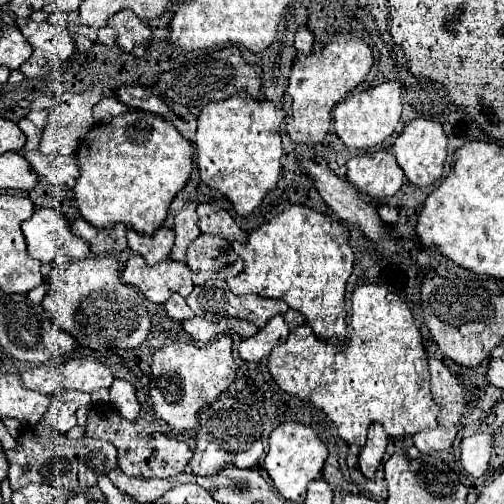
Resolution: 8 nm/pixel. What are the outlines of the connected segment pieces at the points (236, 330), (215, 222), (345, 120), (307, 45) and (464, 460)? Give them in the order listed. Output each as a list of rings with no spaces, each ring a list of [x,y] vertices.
[[[225,320],[225,322],[231,326],[231,334],[239,334],[241,338],[249,338],[259,330],[257,326],[253,326],[247,320]]]
[[[199,204],[197,206],[197,214],[199,214],[199,230],[201,234],[213,234],[213,236],[221,236],[229,242],[245,242],[247,236],[245,232],[235,224],[235,220],[231,218],[229,212],[225,212],[219,206],[211,206],[211,204]]]
[[[379,84],[377,90],[365,90],[349,96],[345,102],[337,104],[333,112],[335,134],[343,140],[347,148],[373,148],[389,138],[401,118],[401,90],[399,84]]]
[[[301,26],[297,30],[295,48],[297,48],[297,52],[303,52],[303,54],[311,54],[313,52],[313,34],[309,32],[307,26]]]
[[[475,434],[475,436],[463,438],[461,440],[461,464],[463,464],[463,468],[475,478],[483,476],[489,468],[491,448],[493,448],[493,438],[489,434]]]

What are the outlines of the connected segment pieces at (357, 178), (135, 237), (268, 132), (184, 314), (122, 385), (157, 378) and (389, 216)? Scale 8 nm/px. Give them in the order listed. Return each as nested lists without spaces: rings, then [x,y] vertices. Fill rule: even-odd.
[[[387,150],[367,152],[353,156],[347,162],[347,180],[371,198],[395,196],[405,180],[403,170],[397,166],[395,156]]]
[[[159,228],[153,236],[129,230],[127,232],[127,246],[135,254],[143,256],[147,264],[157,264],[169,256],[171,246],[173,246],[173,238],[175,238],[173,230],[167,230],[167,228]]]
[[[239,90],[235,96],[231,96],[227,100],[207,104],[197,118],[195,144],[197,144],[197,164],[199,164],[201,180],[209,188],[225,194],[233,202],[235,212],[239,216],[249,216],[253,212],[253,208],[257,208],[261,204],[261,200],[267,196],[269,190],[275,188],[275,184],[279,180],[279,172],[281,172],[279,128],[285,118],[287,118],[285,110],[273,106],[269,100],[253,100],[253,98],[249,98],[249,94],[245,94],[245,90]]]
[[[173,294],[173,296],[171,296],[163,306],[165,306],[169,318],[173,318],[173,320],[177,320],[177,322],[195,316],[193,310],[187,306],[187,302],[185,302],[185,298],[183,298],[181,294]]]
[[[115,378],[111,388],[109,388],[109,394],[111,394],[111,404],[117,406],[121,416],[125,416],[127,420],[133,420],[139,416],[141,406],[139,406],[139,400],[135,396],[135,388],[129,382]]]
[[[225,334],[205,346],[175,342],[157,350],[151,364],[151,404],[155,416],[181,432],[195,428],[199,420],[199,410],[203,406],[209,406],[235,382],[235,360],[231,356],[231,344],[231,336]]]
[[[389,204],[379,206],[378,214],[385,224],[393,224],[395,220],[397,220],[397,208],[395,208],[395,206],[389,206]]]

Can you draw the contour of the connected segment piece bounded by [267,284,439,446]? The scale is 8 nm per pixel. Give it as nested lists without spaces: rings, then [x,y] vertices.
[[[365,284],[355,288],[351,296],[351,304],[353,304],[353,314],[351,314],[351,324],[349,324],[351,330],[347,342],[345,340],[339,344],[321,342],[313,334],[313,330],[307,324],[303,324],[291,330],[285,344],[271,350],[267,368],[273,380],[277,382],[277,386],[287,394],[307,400],[317,408],[321,408],[329,416],[329,420],[337,426],[339,438],[345,440],[347,444],[363,446],[367,438],[367,428],[373,422],[385,426],[385,432],[391,438],[413,436],[421,430],[435,428],[439,408],[429,390],[427,354],[407,304],[397,294],[377,284]]]

